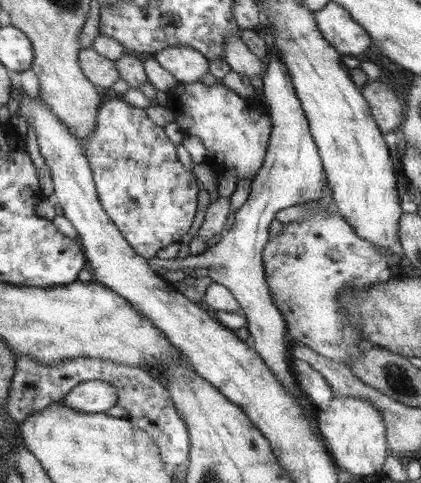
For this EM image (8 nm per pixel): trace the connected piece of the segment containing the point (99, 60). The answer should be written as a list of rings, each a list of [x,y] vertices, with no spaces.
[[[92,47],[82,48],[80,52],[81,70],[89,77],[99,89],[110,88],[120,77],[116,63],[104,55],[98,54],[98,51]]]

